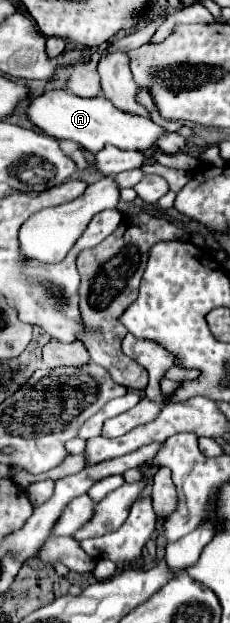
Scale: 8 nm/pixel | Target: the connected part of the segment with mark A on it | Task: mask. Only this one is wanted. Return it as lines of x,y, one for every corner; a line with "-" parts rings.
49,89
49,91
43,91
39,97
31,99
27,107
27,119
35,127
39,127
45,135
55,139
75,141
91,153
101,151
105,145
115,145
119,149
149,149
153,147
155,139
163,131
163,127
159,127
151,119
143,119
131,113
119,111
105,97
83,99
83,97
71,95
65,89

